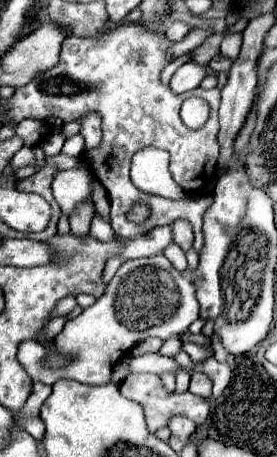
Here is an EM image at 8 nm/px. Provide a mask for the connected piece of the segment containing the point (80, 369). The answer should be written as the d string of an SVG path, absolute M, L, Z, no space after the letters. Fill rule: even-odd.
M163 254L127 260L113 276L107 292L93 306L85 308L77 318L67 320L65 328L57 334L55 346L73 358L67 368L43 368L41 362L47 356L47 350L33 340L27 340L19 346L17 360L33 382L41 380L43 384L55 384L61 378L69 378L83 384L107 384L111 382L113 366L123 356L127 356L135 344L151 336L167 340L185 334L197 318L199 304L195 298L195 284L181 276L181 272L175 270Z

